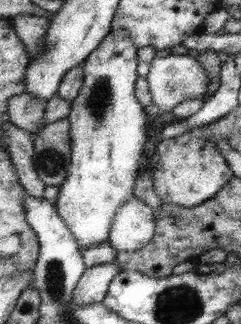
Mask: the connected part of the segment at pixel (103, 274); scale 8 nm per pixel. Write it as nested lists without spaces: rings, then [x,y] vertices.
[[[116,260],[107,265],[98,265],[86,268],[77,284],[74,286],[73,293],[70,294],[72,304],[99,304],[107,292],[109,281],[118,274]]]

